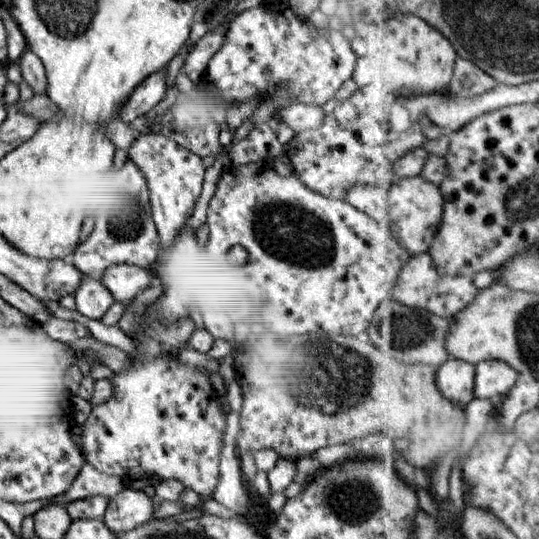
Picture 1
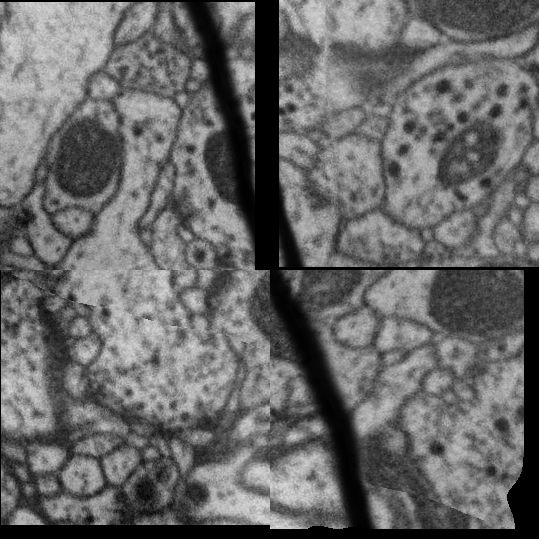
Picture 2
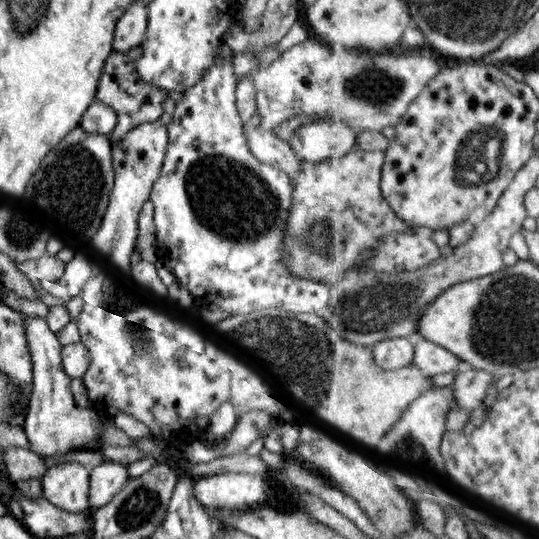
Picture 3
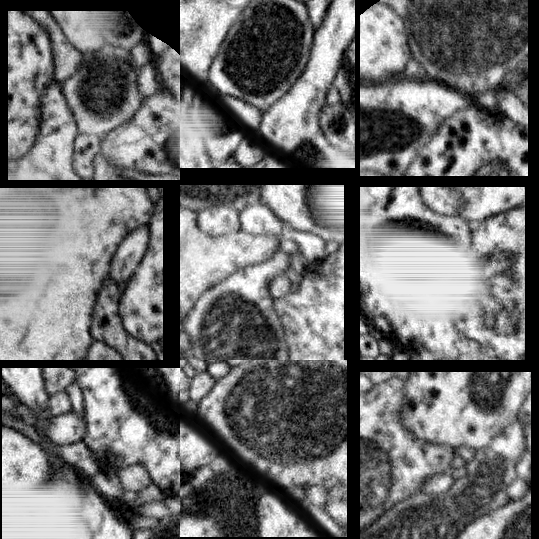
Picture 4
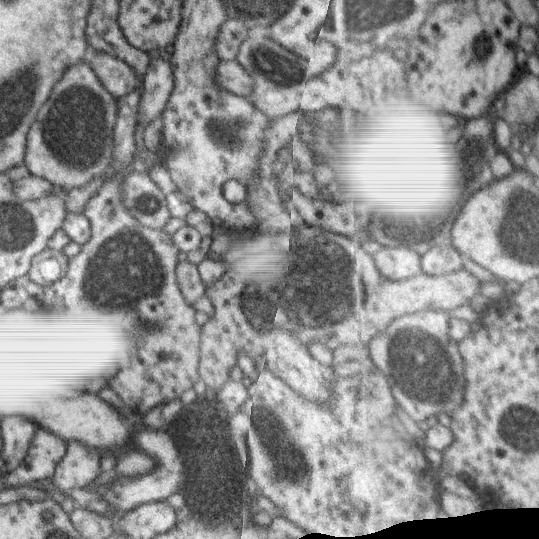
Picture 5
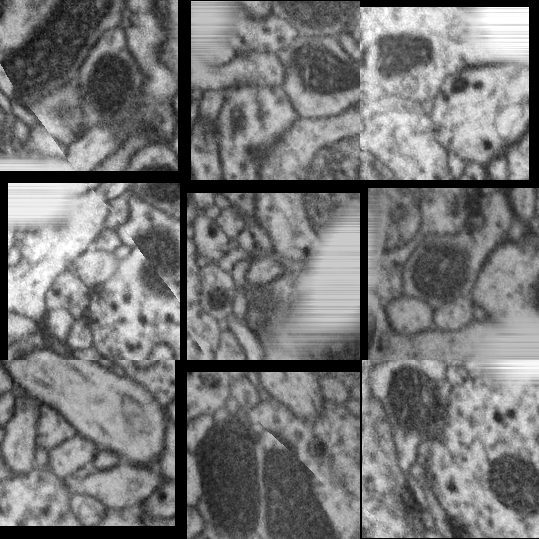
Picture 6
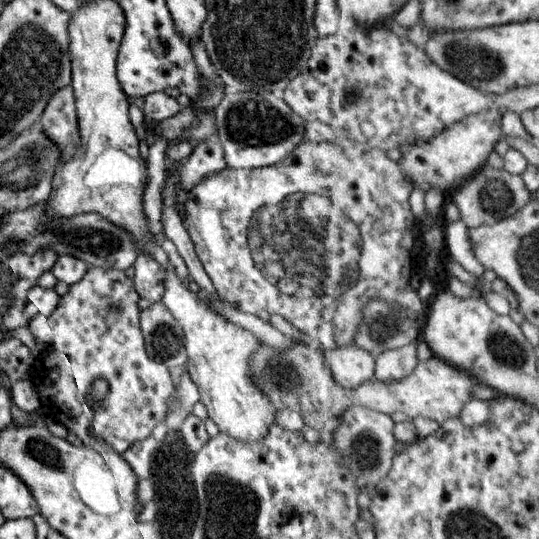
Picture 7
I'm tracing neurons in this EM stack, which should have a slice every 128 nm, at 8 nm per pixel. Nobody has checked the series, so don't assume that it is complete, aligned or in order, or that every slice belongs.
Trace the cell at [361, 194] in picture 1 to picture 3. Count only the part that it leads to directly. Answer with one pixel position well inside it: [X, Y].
[263, 145]

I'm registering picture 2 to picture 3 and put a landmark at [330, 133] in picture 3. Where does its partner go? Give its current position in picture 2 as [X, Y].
[322, 115]

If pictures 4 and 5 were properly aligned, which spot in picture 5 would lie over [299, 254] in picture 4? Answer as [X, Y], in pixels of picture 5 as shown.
[488, 294]

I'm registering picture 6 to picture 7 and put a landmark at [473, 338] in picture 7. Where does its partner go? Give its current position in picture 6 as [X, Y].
[522, 292]

